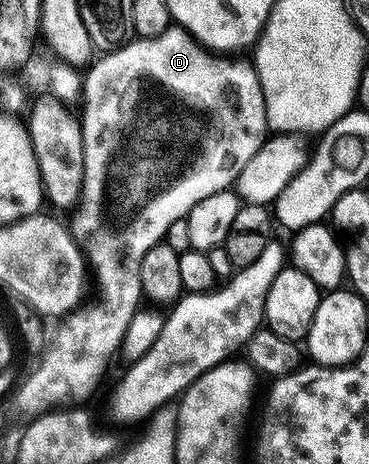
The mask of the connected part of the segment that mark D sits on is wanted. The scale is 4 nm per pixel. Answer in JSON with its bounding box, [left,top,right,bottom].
[20,27,270,415]

